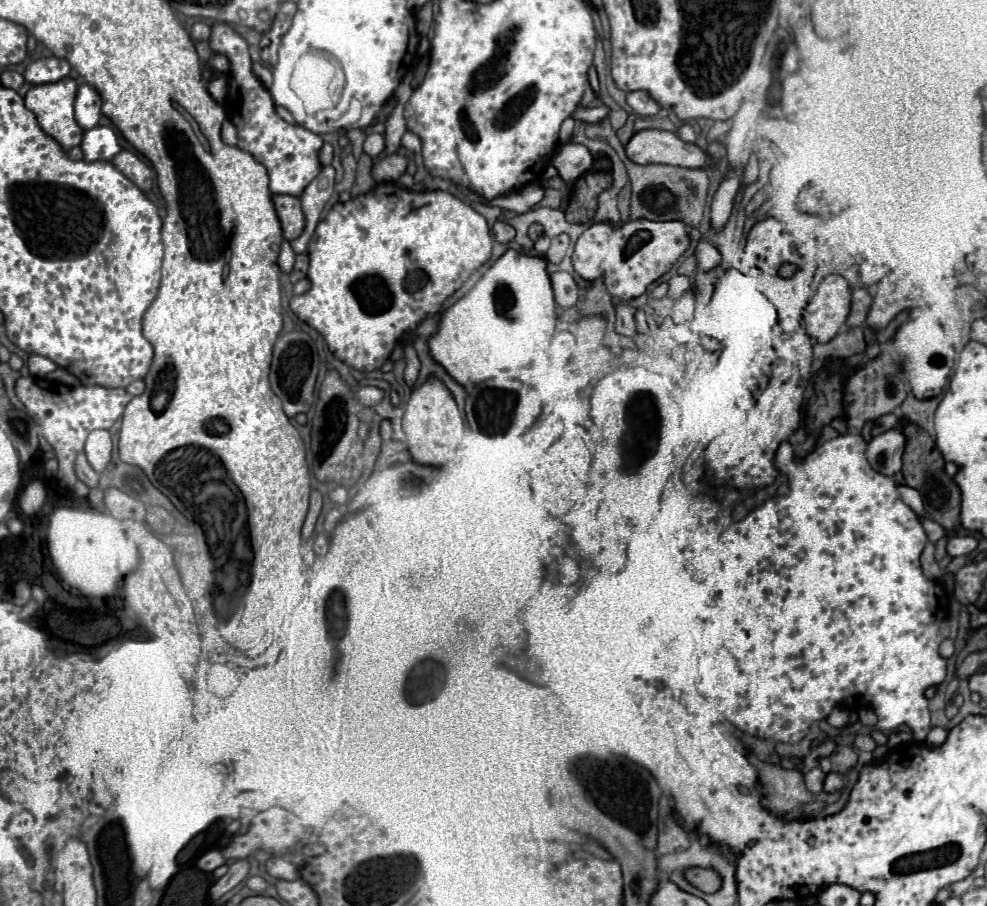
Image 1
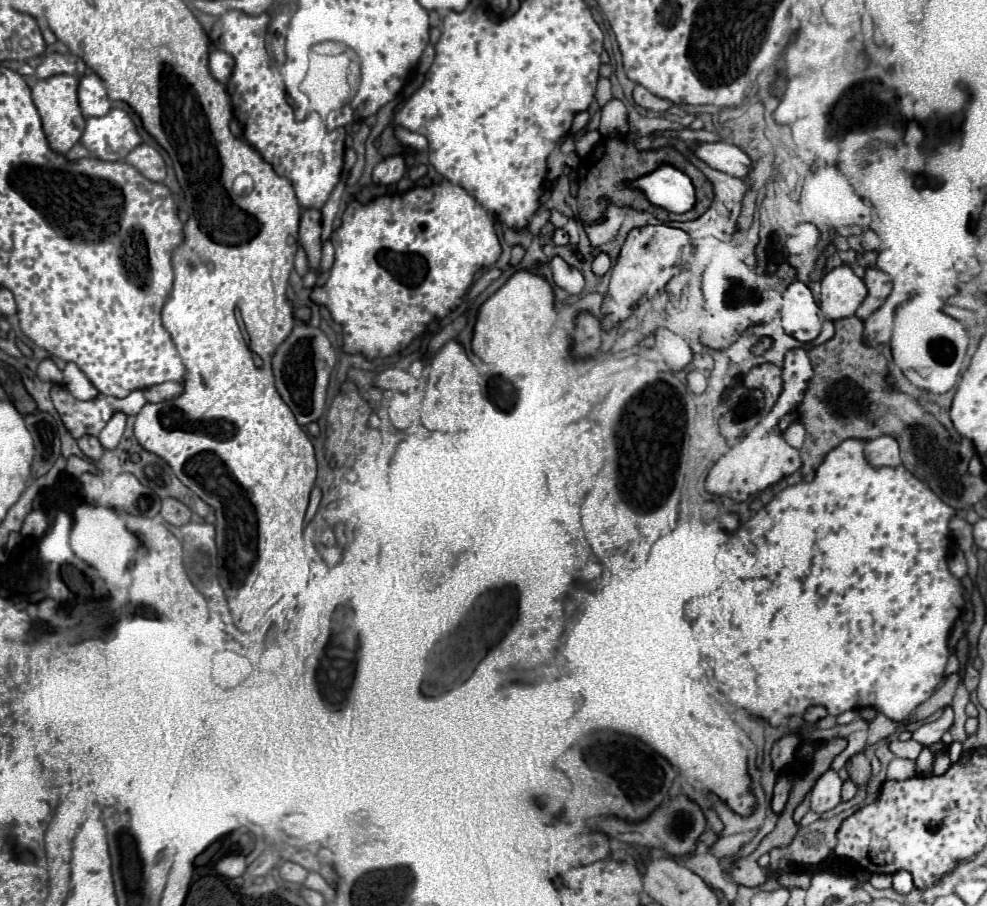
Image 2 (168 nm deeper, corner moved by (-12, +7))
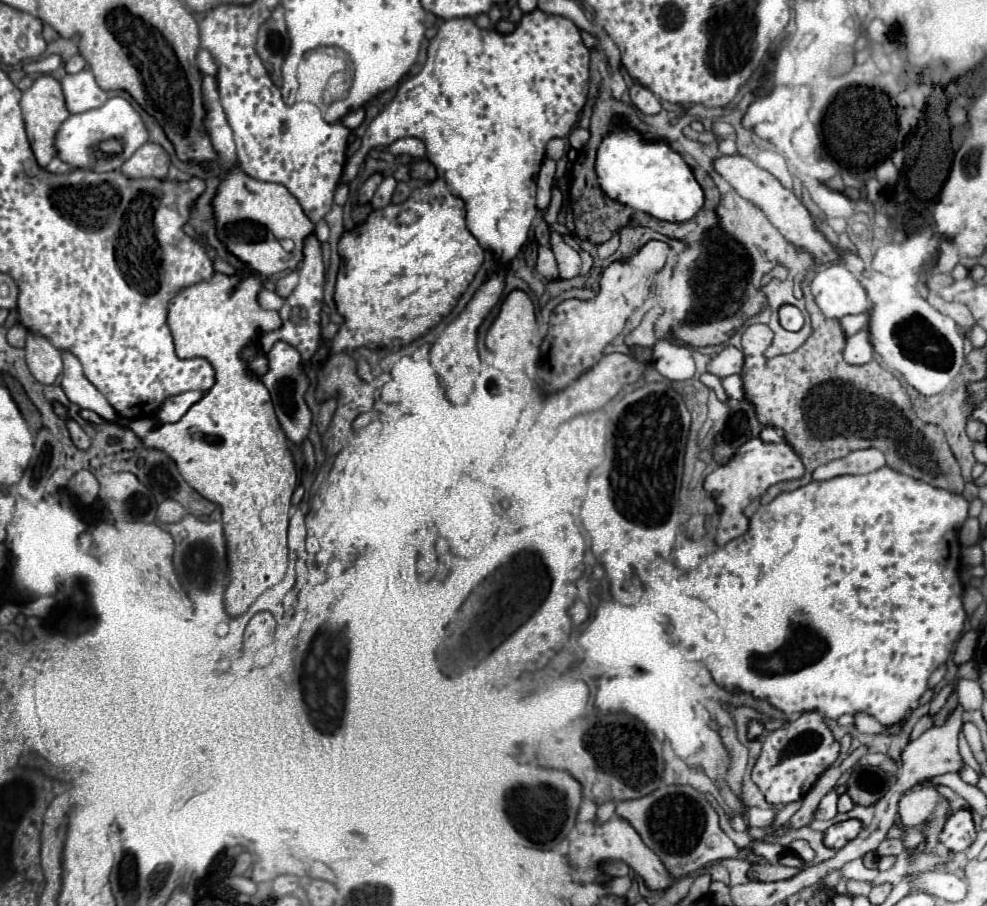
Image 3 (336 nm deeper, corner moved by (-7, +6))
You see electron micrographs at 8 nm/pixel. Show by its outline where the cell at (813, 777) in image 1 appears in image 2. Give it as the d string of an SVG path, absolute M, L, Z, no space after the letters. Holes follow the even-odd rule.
M830 768L828 772L824 772L816 780L816 784L810 792L812 794L812 810L822 814L822 812L834 808L840 802L840 786L842 786L842 780L836 770Z

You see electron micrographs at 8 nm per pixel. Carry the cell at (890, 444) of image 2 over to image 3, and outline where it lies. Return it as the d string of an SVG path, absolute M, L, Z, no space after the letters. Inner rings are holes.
M861 449L853 451L843 459L829 461L813 471L815 481L827 481L839 475L859 475L859 473L873 473L885 465L885 457L879 449Z

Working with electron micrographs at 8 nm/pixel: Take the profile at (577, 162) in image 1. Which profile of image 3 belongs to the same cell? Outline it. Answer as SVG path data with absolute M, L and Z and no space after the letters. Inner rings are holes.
M575 129L575 131L571 133L571 137L569 137L569 143L572 148L580 151L587 143L587 139L589 139L589 133L587 133L587 131Z

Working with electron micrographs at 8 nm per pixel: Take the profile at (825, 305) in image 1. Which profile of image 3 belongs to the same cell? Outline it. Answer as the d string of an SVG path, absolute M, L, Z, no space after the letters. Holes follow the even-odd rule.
M831 265L819 271L811 281L811 293L823 315L831 319L865 313L869 307L865 289L843 265Z

